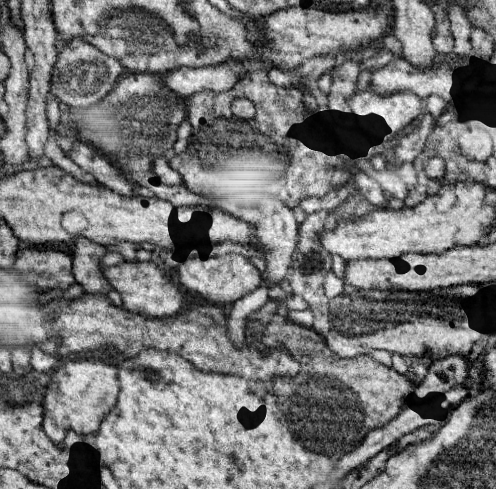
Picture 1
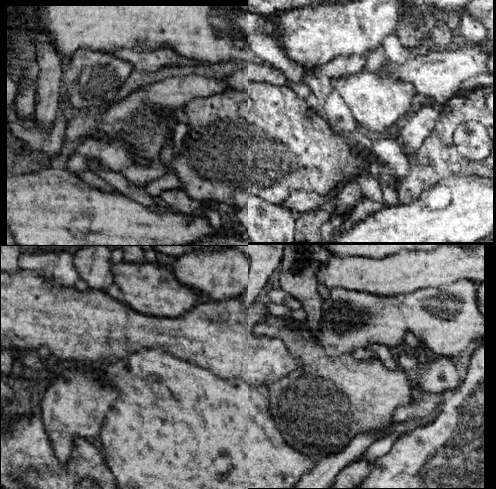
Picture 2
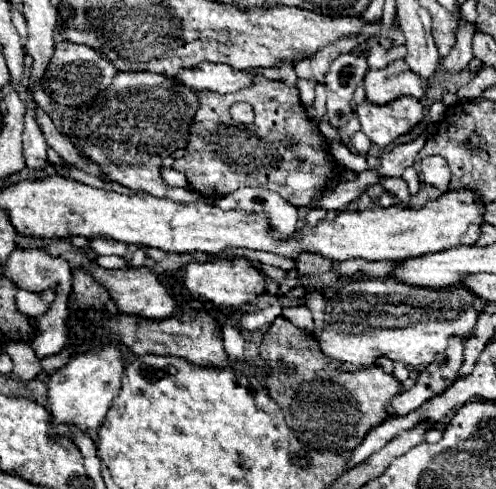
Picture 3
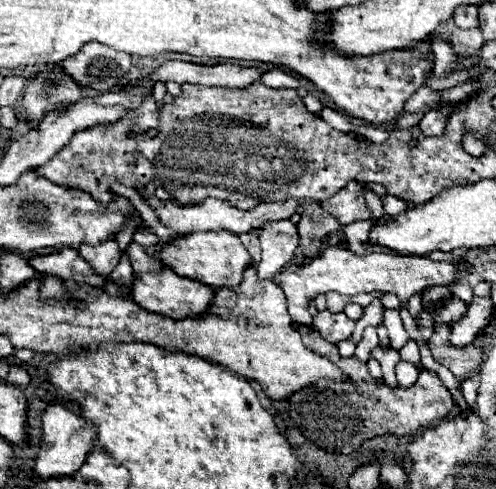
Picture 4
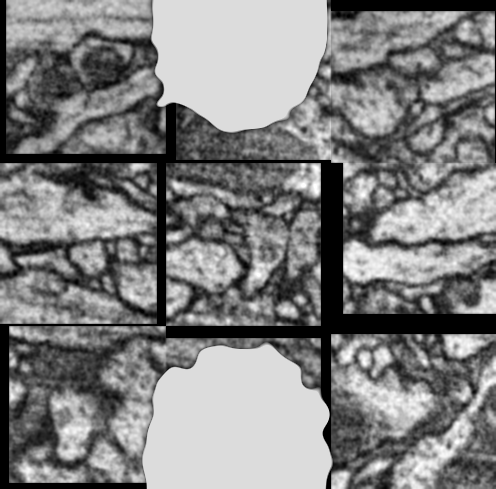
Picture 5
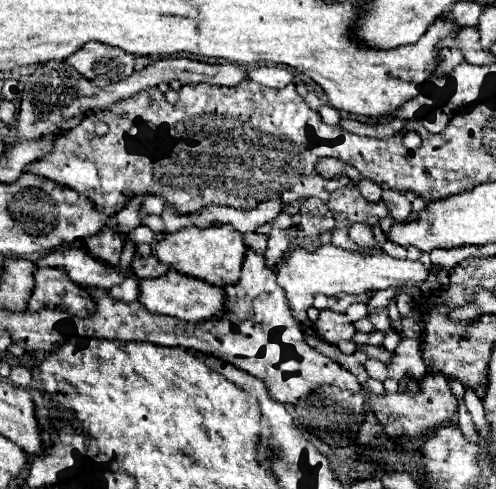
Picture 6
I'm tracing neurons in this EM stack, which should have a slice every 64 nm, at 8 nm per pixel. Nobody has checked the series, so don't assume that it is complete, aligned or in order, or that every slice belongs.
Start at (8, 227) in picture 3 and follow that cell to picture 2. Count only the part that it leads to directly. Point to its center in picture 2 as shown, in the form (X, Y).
(5, 255)

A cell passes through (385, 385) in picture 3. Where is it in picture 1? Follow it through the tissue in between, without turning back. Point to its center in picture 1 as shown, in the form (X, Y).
(334, 403)

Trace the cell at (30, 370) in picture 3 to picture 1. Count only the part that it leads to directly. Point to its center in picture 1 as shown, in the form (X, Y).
(21, 357)

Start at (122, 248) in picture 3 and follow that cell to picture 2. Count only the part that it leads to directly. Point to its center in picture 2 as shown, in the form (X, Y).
(133, 254)

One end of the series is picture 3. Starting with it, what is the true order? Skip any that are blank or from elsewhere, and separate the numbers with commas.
3, 1, 2, 5, 4, 6

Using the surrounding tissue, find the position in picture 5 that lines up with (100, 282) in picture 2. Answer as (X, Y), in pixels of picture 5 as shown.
(92, 278)

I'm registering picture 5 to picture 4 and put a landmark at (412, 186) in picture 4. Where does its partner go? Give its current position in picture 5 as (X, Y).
(423, 174)

